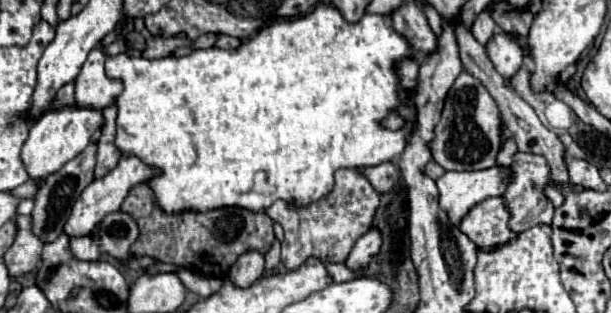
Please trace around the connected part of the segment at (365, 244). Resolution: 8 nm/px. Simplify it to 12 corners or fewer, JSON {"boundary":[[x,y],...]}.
{"boundary":[[369,229],[353,247],[349,267],[369,263],[381,249],[381,231]]}

